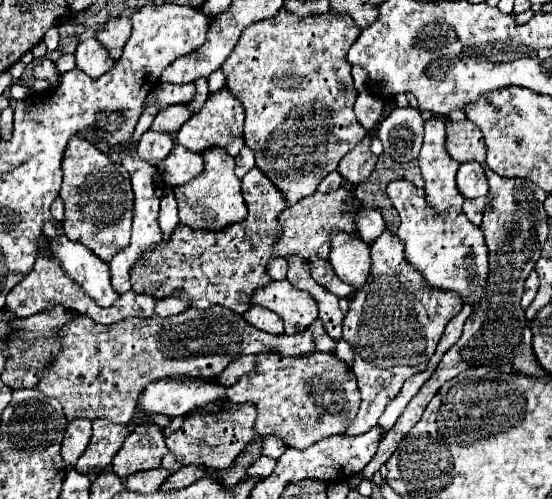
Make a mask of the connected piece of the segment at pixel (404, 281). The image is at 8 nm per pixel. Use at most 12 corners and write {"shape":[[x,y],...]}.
{"shape":[[386,231],[370,245],[342,339],[362,405],[344,435],[378,425],[426,369],[456,293],[428,289]]}

